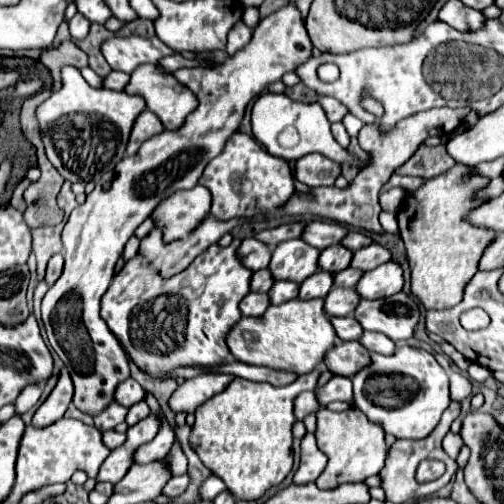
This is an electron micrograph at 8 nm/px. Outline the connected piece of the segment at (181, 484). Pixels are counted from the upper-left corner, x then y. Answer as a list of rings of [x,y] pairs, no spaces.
[[[183,474],[183,476],[175,476],[175,478],[171,478],[171,480],[165,484],[165,488],[163,488],[163,496],[175,498],[175,496],[183,494],[185,488],[187,488],[187,484],[189,484],[187,474]]]

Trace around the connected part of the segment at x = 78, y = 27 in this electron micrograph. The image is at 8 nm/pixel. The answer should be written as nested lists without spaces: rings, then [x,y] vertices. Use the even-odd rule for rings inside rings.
[[[79,12],[71,18],[71,22],[69,22],[69,30],[71,30],[71,36],[73,38],[85,38],[87,36],[87,32],[89,32],[89,20],[87,18],[83,18]]]

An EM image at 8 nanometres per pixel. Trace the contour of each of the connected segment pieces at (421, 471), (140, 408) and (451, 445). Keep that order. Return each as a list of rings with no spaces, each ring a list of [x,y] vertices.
[[[423,460],[416,471],[416,480],[420,483],[430,482],[441,477],[445,472],[445,464],[441,461]]]
[[[141,400],[139,404],[133,404],[133,406],[129,408],[125,422],[127,422],[129,426],[135,426],[135,424],[137,424],[139,420],[143,420],[147,414],[149,414],[149,406],[147,406],[145,400]]]
[[[449,432],[449,434],[443,438],[443,448],[445,448],[445,452],[447,452],[453,460],[457,460],[457,456],[459,456],[459,452],[461,452],[461,448],[463,448],[461,436]]]

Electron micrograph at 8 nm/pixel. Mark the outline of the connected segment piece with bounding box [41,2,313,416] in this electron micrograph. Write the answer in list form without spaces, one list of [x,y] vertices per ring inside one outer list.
[[[289,2],[289,4],[281,6],[279,10],[271,12],[269,16],[265,16],[253,30],[251,42],[241,52],[231,56],[225,64],[221,64],[217,68],[179,68],[177,72],[173,72],[173,76],[199,98],[197,110],[185,120],[185,124],[179,130],[175,130],[175,132],[165,130],[165,132],[153,136],[151,140],[141,144],[141,148],[135,156],[125,156],[113,170],[105,172],[95,182],[95,190],[87,196],[85,204],[77,206],[69,214],[67,224],[61,234],[65,268],[63,268],[61,278],[49,288],[49,292],[45,294],[45,298],[41,302],[41,318],[43,318],[45,330],[47,330],[51,348],[59,354],[59,358],[63,360],[65,368],[69,370],[69,374],[73,378],[73,384],[75,384],[73,404],[81,412],[97,416],[107,404],[113,402],[115,386],[119,382],[123,382],[125,378],[129,378],[129,360],[127,360],[123,348],[119,346],[117,338],[107,328],[105,320],[99,316],[101,296],[107,292],[107,288],[111,284],[115,264],[121,258],[127,240],[135,234],[137,226],[153,212],[153,208],[163,198],[167,198],[175,190],[187,190],[197,184],[207,162],[211,162],[223,150],[225,140],[239,128],[249,100],[255,98],[261,90],[265,90],[269,82],[281,80],[281,76],[285,72],[293,72],[301,62],[305,62],[311,56],[311,48],[313,48],[313,44],[307,36],[301,10],[293,2]]]

